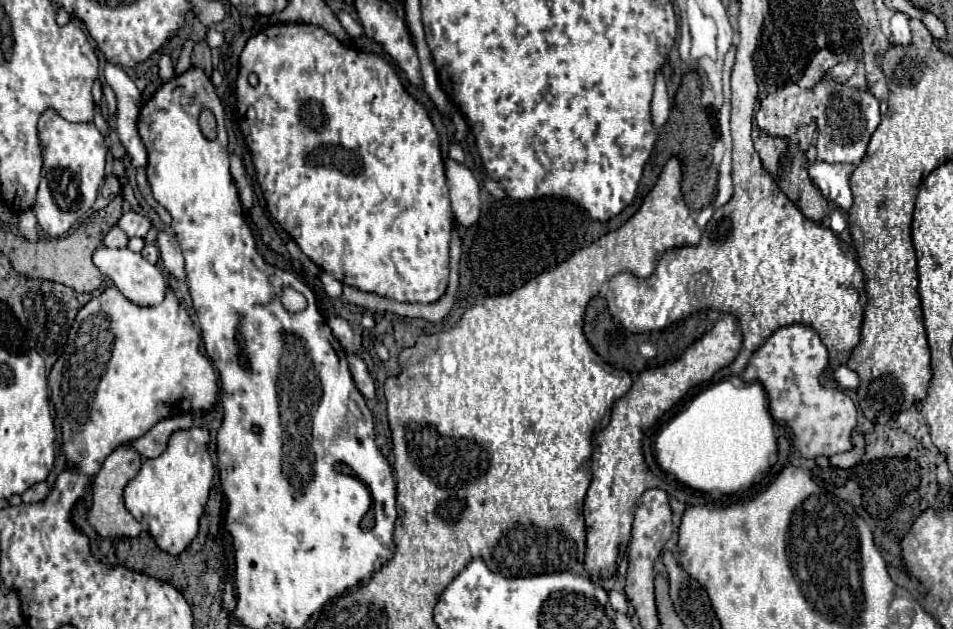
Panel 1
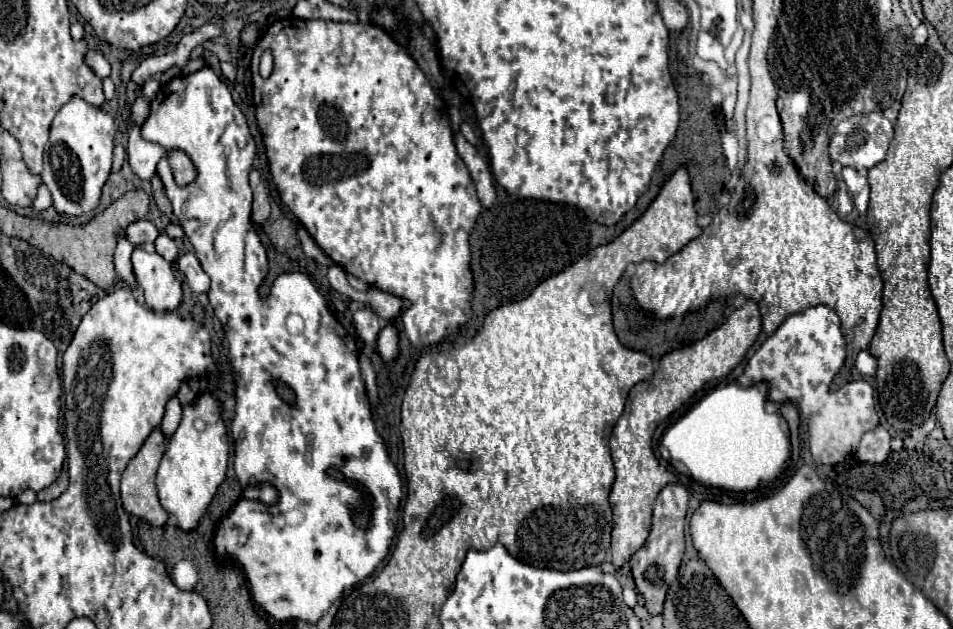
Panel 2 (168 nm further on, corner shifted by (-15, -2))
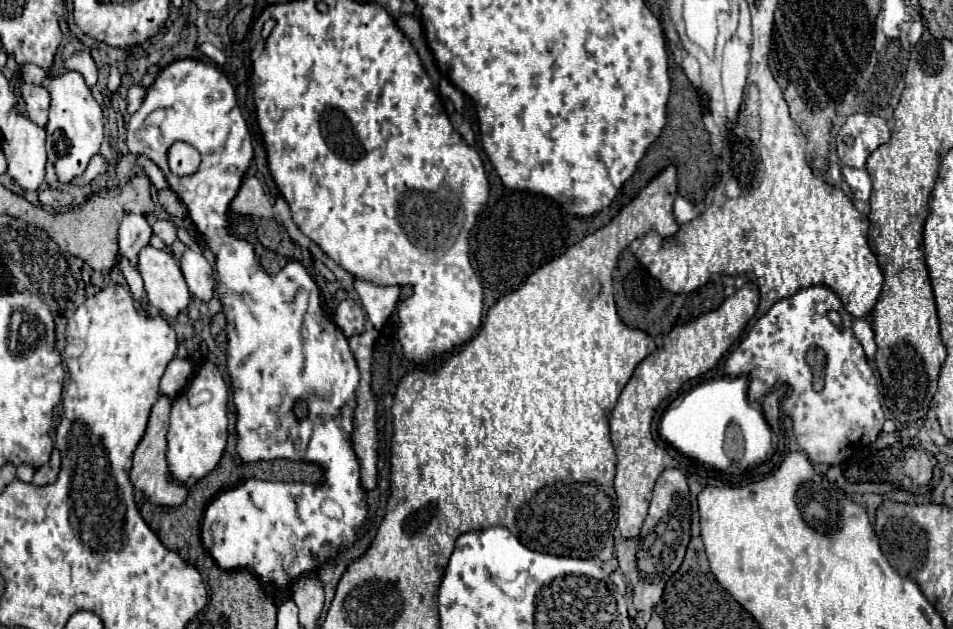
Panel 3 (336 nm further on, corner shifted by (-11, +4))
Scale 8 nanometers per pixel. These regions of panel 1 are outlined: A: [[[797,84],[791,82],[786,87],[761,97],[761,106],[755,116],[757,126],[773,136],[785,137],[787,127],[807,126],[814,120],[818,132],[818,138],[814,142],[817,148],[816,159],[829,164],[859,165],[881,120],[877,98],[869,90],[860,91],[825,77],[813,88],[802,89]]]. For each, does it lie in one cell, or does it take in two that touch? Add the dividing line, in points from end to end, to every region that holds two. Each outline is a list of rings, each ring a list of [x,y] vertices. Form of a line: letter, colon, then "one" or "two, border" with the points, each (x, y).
A: one

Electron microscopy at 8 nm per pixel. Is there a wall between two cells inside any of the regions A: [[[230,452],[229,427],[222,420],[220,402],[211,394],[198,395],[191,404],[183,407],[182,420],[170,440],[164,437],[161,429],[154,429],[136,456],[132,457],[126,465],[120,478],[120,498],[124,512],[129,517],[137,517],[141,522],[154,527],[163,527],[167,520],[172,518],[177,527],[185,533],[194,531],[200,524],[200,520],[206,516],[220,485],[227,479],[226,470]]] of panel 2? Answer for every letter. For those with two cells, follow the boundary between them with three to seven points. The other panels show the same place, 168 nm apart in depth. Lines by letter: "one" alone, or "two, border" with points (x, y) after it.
A: two, border (167, 440), (166, 448), (161, 456), (154, 478), (154, 486), (159, 503), (171, 517)

